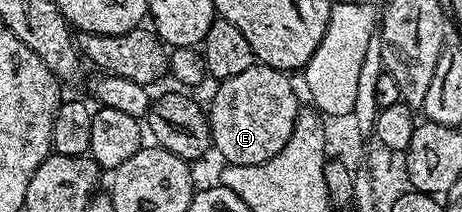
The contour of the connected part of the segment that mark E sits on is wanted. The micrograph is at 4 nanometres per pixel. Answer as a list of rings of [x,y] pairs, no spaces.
[[[256,63],[234,77],[222,79],[208,102],[207,112],[210,121],[212,148],[225,159],[228,166],[240,167],[241,165],[263,164],[285,147],[286,141],[292,136],[293,125],[301,110],[295,89],[290,81],[292,79],[286,72],[281,72],[275,67]]]

